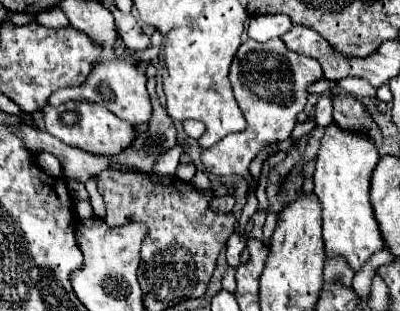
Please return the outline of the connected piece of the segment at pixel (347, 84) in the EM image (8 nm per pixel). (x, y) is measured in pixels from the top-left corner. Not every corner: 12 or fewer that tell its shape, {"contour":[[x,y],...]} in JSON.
{"contour":[[347,77],[338,85],[354,97],[376,98],[376,88],[365,79]]}

